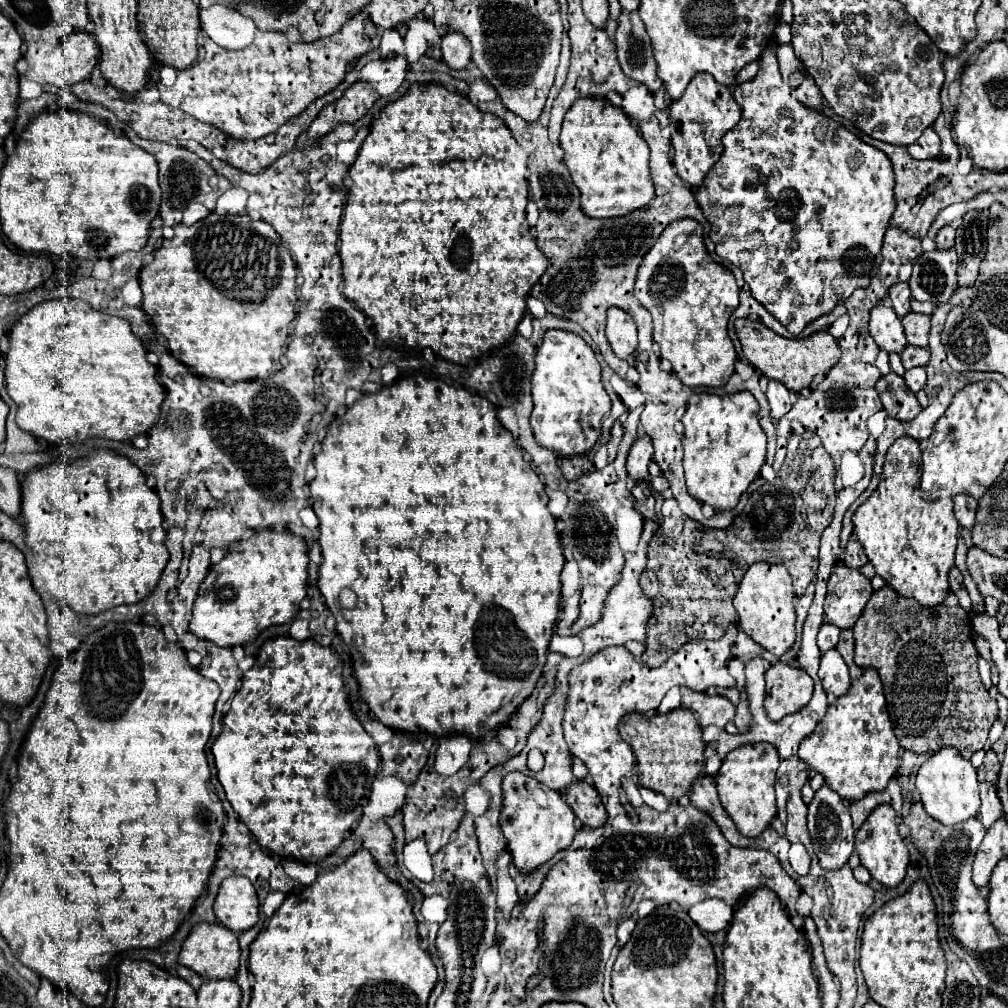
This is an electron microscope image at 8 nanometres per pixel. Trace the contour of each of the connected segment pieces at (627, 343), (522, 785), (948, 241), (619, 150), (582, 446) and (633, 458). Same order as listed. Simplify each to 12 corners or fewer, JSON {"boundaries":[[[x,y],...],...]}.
{"boundaries":[[[620,308],[606,322],[614,354],[626,360],[638,346],[636,324]],[[506,774],[500,826],[520,872],[570,848],[562,794]],[[942,228],[936,236],[938,250],[954,246],[954,228]],[[580,98],[560,146],[582,212],[654,196],[650,148],[622,108]],[[548,330],[532,374],[532,430],[588,454],[610,396],[594,350]],[[642,432],[634,442],[628,476],[634,482],[650,480],[648,464],[654,454],[652,442]]]}

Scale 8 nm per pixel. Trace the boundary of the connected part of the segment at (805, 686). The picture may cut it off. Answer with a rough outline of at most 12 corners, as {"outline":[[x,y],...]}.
{"outline":[[790,664],[766,670],[764,710],[778,722],[812,698],[812,678]]}

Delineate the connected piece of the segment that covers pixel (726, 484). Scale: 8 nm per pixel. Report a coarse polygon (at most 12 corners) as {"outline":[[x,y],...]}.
{"outline":[[750,392],[692,394],[692,498],[736,508],[766,462]]}

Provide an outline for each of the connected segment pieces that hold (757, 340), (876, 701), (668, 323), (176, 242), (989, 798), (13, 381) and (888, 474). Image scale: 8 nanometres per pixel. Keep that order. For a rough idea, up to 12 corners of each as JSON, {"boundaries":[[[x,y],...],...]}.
{"boundaries":[[[734,322],[744,356],[788,390],[810,388],[840,360],[826,332],[788,340]],[[874,668],[798,756],[842,800],[886,788],[900,744]],[[676,220],[634,288],[686,386],[724,386],[734,274]],[[270,224],[174,226],[142,310],[212,380],[282,368],[296,264]],[[990,782],[980,784],[980,822],[1002,818],[1002,802]],[[48,300],[8,338],[18,428],[130,442],[164,386],[126,320]],[[922,450],[886,454],[854,534],[900,596],[944,602],[960,524],[920,496]]]}

